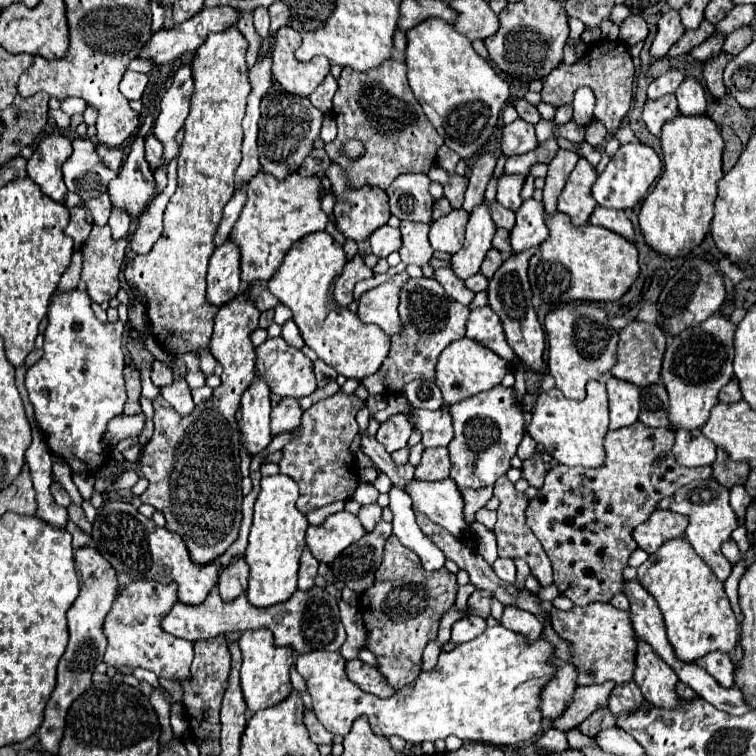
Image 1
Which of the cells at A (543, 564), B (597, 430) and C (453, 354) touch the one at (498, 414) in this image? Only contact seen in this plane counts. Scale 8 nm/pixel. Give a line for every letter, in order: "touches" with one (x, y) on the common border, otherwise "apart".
A: touches (498, 478)
B: touches (525, 425)
C: touches (474, 394)

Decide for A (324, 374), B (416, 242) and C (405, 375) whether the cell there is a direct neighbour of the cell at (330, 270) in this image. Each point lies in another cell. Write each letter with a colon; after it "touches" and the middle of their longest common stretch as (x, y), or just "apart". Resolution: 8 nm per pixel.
A: touches (329, 366)
B: apart
C: touches (382, 362)

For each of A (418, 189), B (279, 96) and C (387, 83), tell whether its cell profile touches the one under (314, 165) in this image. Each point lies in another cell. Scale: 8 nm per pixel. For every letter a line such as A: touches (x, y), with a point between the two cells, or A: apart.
A: apart
B: touches (304, 159)
C: touches (327, 155)

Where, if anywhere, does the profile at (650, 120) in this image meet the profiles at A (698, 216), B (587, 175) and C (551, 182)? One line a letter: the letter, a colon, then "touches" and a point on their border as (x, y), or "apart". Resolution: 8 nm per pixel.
A: touches (667, 122)
B: apart
C: apart

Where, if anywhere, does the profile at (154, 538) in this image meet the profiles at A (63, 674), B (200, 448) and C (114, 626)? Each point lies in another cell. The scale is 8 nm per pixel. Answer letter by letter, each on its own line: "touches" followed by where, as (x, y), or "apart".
A: touches (104, 558)
B: touches (186, 548)
C: touches (161, 583)

